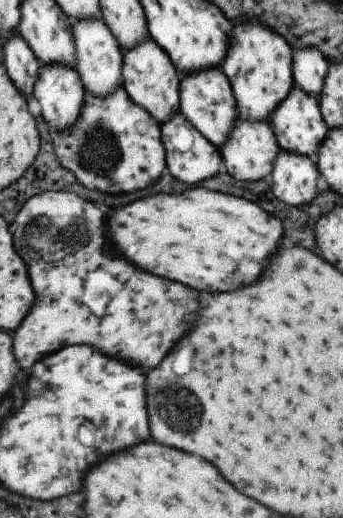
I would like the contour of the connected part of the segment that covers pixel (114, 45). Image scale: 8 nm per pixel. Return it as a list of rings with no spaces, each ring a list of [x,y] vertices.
[[[101,17],[96,20],[76,20],[73,24],[73,38],[75,43],[76,70],[82,80],[84,89],[93,96],[106,97],[123,85],[124,51],[120,49],[118,41],[106,27]]]

